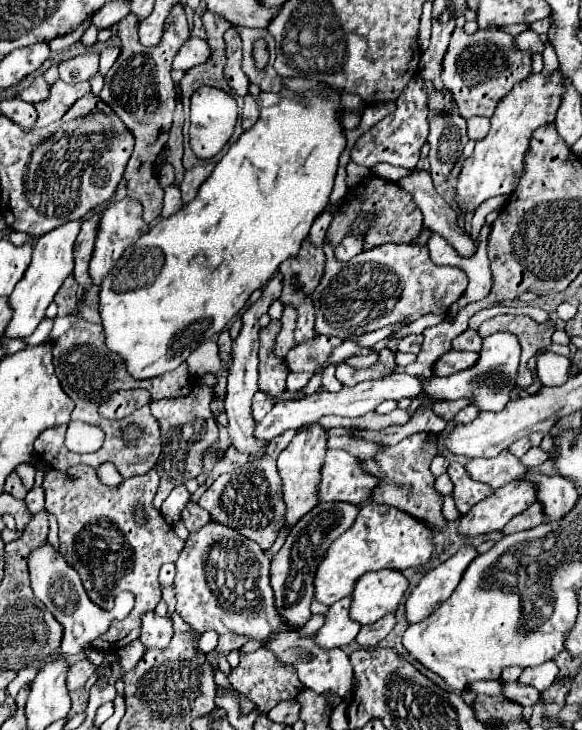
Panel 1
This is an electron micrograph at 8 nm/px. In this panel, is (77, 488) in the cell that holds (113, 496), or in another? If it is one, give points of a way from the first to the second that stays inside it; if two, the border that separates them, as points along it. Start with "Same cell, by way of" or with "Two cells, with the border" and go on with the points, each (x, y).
Same cell, by way of (95, 491)

